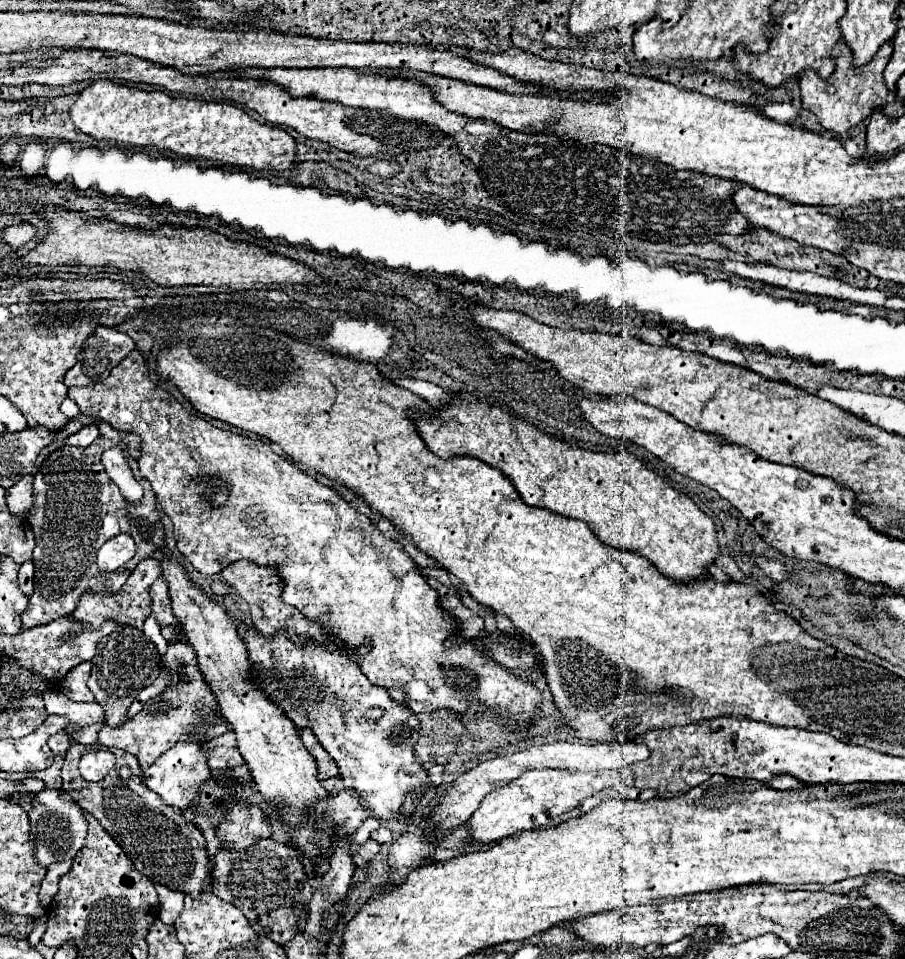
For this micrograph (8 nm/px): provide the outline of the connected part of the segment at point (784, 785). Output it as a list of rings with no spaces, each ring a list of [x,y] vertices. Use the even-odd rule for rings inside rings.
[[[776,776],[776,780],[768,782],[770,788],[780,788],[780,790],[792,790],[792,788],[800,788],[804,784],[800,784],[800,780],[792,778],[792,776]]]

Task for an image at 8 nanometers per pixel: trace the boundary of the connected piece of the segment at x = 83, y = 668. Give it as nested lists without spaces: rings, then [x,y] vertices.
[[[82,662],[76,668],[72,668],[72,672],[68,672],[62,680],[62,692],[74,700],[74,702],[92,702],[94,696],[86,686],[86,680],[90,676],[90,668],[92,662]]]

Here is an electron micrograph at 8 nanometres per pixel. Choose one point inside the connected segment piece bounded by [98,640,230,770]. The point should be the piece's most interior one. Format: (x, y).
(189, 701)

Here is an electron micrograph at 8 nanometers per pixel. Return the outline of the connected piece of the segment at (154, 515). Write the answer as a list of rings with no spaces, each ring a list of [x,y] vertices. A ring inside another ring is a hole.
[[[98,438],[94,444],[86,448],[76,448],[64,444],[50,452],[42,462],[38,474],[34,476],[34,504],[28,512],[28,522],[32,526],[36,548],[32,562],[36,566],[34,574],[34,594],[30,596],[30,606],[24,610],[22,628],[32,628],[40,624],[48,624],[48,620],[56,620],[64,614],[70,614],[80,596],[84,592],[118,592],[126,582],[128,572],[134,570],[140,560],[158,556],[160,548],[166,544],[164,524],[160,520],[160,512],[156,508],[156,494],[152,492],[150,482],[142,476],[134,458],[128,458],[134,478],[144,488],[144,498],[140,504],[130,505],[120,494],[120,488],[108,478],[100,456],[106,448],[116,446],[118,440]],[[129,518],[140,519],[148,524],[152,530],[144,536],[134,521]],[[128,532],[136,540],[136,554],[130,562],[114,572],[102,572],[96,568],[96,552],[100,546],[110,540],[112,536]],[[104,580],[108,582],[108,590],[104,590]]]

